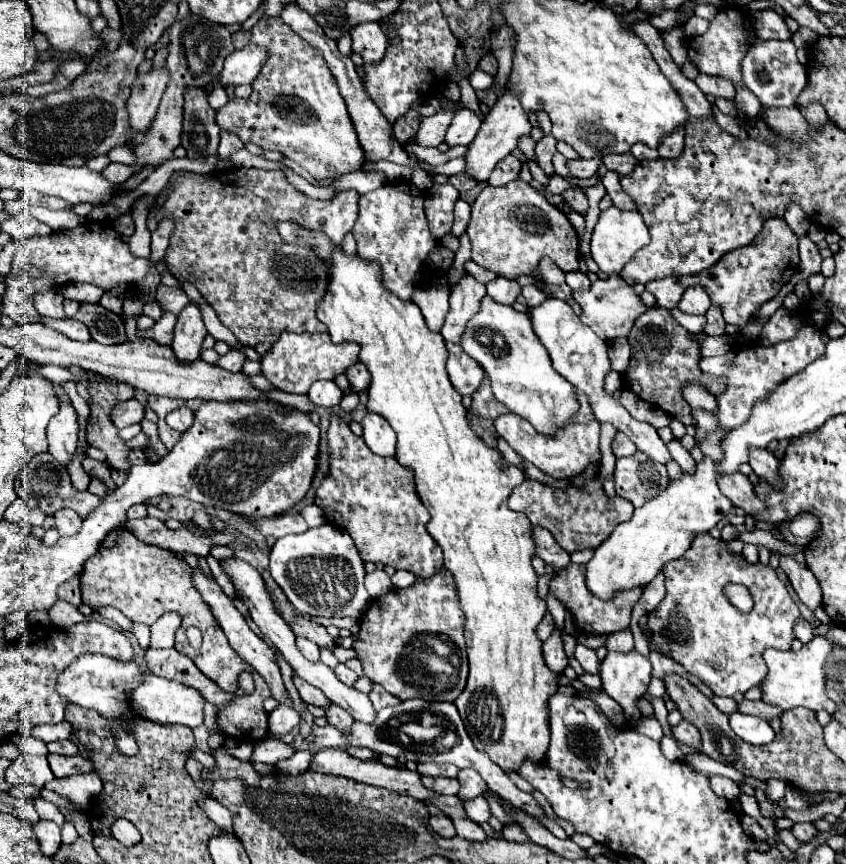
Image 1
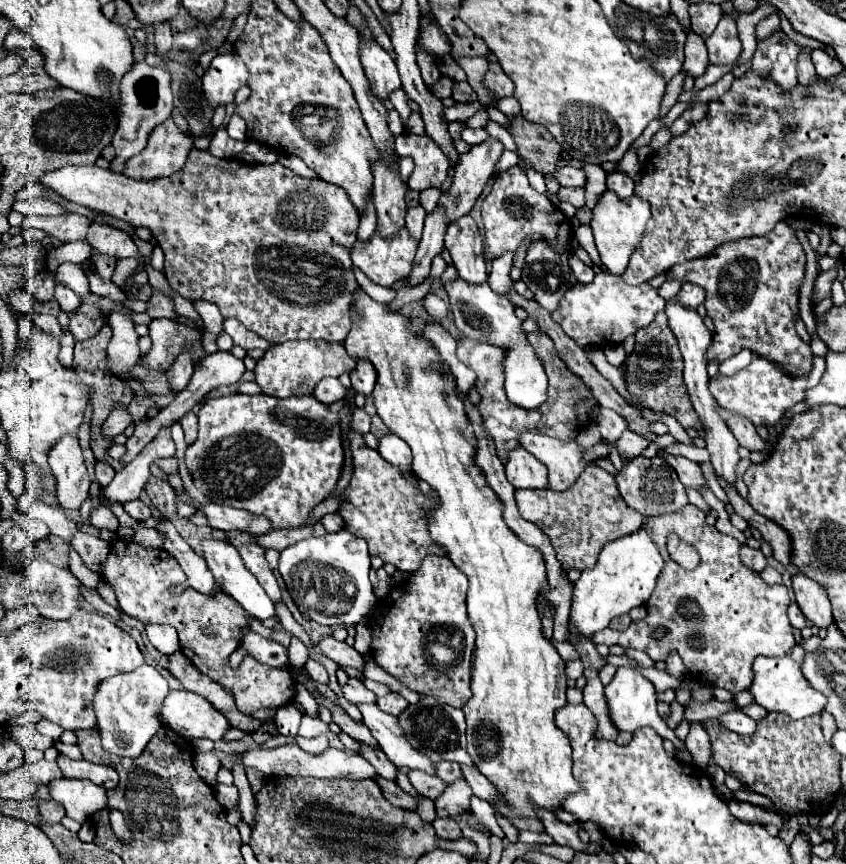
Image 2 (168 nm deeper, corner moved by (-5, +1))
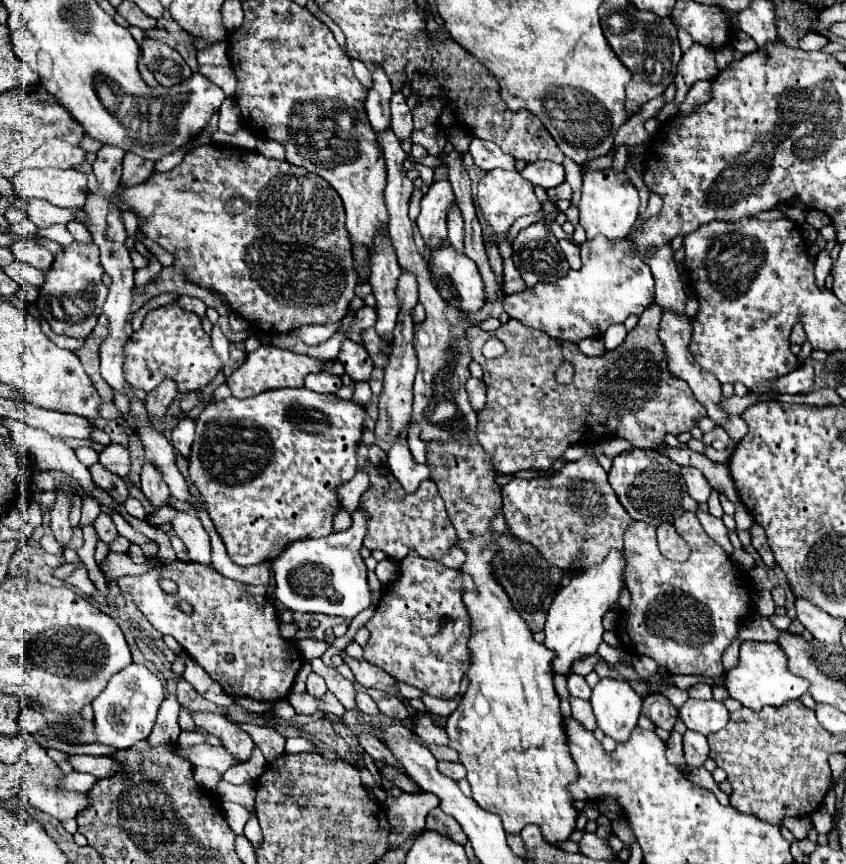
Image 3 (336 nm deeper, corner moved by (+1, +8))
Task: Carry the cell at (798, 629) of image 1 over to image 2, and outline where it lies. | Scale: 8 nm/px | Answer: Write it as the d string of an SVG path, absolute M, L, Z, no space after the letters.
M795 602L789 606L789 622L791 622L791 626L797 628L797 630L803 630L803 628L807 626L805 616L803 616L803 612L799 610L799 606L797 606Z

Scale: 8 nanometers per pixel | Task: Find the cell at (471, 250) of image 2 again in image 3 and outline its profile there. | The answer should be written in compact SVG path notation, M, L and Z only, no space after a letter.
M453 203L449 207L449 213L447 213L447 227L449 227L449 245L457 251L463 251L463 217L461 217L461 211L457 209L457 205Z

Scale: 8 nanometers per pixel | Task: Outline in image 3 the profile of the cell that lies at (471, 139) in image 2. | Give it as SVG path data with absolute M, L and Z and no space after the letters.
M473 139L471 141L471 149L469 153L475 159L475 165L491 171L491 169L507 169L507 171L515 171L515 159L513 155L503 153L495 143L491 141L481 141L481 139Z

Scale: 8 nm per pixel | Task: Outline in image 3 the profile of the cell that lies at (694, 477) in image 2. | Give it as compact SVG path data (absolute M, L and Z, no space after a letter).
M683 467L681 469L683 477L685 477L685 483L687 483L687 491L689 495L699 501L699 503L705 503L709 499L709 493L711 493L711 485L707 483L707 479L703 477L703 473L695 467Z

